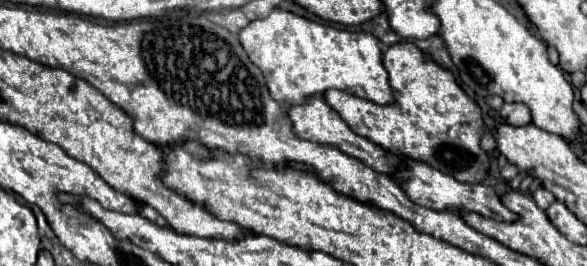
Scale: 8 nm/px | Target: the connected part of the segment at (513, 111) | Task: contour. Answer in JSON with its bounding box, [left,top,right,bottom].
[499,103,531,125]

